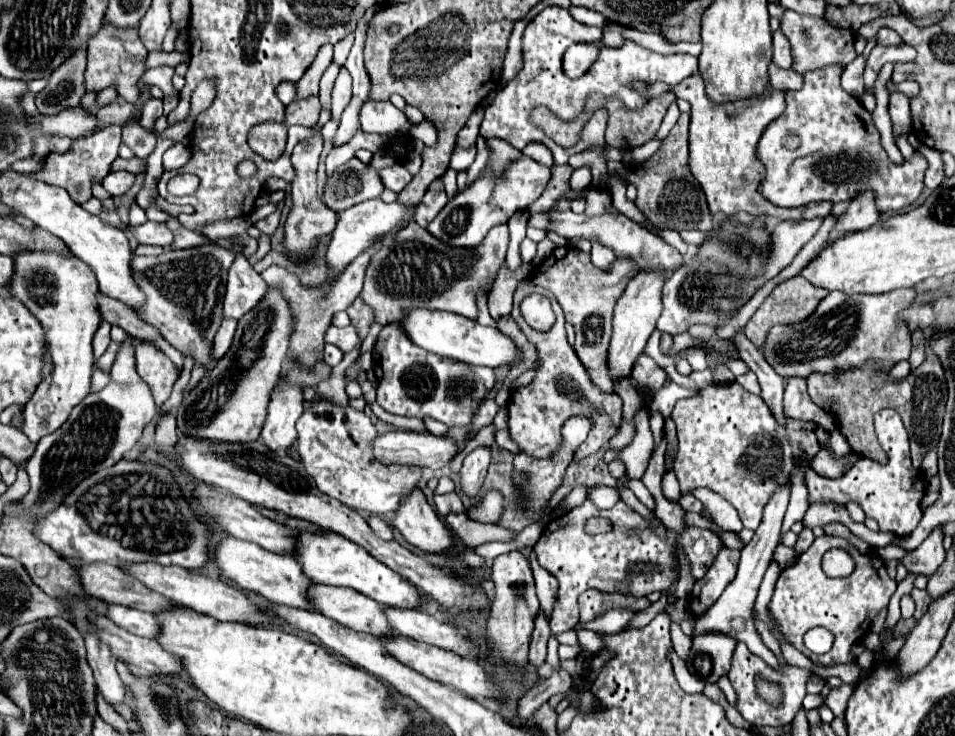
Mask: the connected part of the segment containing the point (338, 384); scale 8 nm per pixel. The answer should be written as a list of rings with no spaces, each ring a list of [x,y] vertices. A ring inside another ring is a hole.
[[[359,342],[359,346],[357,348],[353,348],[351,352],[347,352],[345,356],[343,356],[343,360],[335,366],[335,368],[331,368],[331,374],[329,374],[329,378],[327,380],[321,380],[319,384],[317,384],[317,394],[323,398],[323,400],[329,400],[329,402],[335,402],[335,404],[339,404],[339,406],[347,406],[347,402],[349,402],[349,396],[345,394],[345,368],[359,356],[359,348],[361,348],[361,342]]]

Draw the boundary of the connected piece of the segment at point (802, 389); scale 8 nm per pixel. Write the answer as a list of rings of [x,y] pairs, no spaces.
[[[791,378],[791,382],[787,382],[785,386],[785,414],[791,420],[817,422],[829,432],[837,428],[833,418],[829,414],[823,414],[823,410],[811,402],[807,394],[807,382],[803,382],[801,378]]]

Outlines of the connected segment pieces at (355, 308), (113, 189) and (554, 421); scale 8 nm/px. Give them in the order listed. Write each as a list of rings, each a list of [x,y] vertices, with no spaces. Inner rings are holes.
[[[357,298],[357,300],[347,308],[347,314],[349,314],[351,324],[357,328],[359,338],[361,338],[361,342],[363,342],[365,336],[367,336],[367,332],[369,332],[369,326],[373,324],[373,310],[371,310],[367,304],[363,304],[361,298]]]
[[[111,172],[103,180],[103,188],[109,190],[113,196],[121,196],[133,186],[133,182],[135,182],[135,174],[131,172]]]
[[[523,280],[515,290],[511,316],[515,318],[515,322],[519,324],[519,328],[527,336],[527,340],[531,340],[537,346],[539,360],[541,360],[541,366],[539,366],[533,382],[525,388],[511,392],[511,398],[509,398],[509,404],[507,404],[511,438],[523,448],[525,454],[531,454],[533,458],[547,458],[547,454],[551,454],[551,450],[555,450],[555,446],[559,446],[559,428],[563,426],[563,422],[571,416],[589,416],[589,418],[593,418],[593,426],[585,442],[579,446],[575,460],[581,460],[589,454],[595,454],[601,446],[605,446],[617,434],[617,430],[621,426],[621,418],[623,418],[621,398],[617,394],[601,394],[599,388],[595,384],[591,384],[591,380],[587,378],[587,372],[583,370],[583,364],[579,362],[575,350],[567,342],[563,310],[549,290],[531,286],[529,280]],[[533,292],[547,296],[553,304],[553,312],[557,314],[557,322],[549,332],[533,330],[523,320],[523,316],[519,312],[521,300],[525,296],[533,294]]]

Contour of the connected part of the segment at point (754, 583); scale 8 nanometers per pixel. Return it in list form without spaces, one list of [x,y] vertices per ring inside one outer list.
[[[781,486],[769,498],[769,502],[767,502],[767,506],[763,510],[763,520],[761,520],[759,528],[755,530],[751,542],[741,550],[741,562],[739,562],[739,572],[737,572],[735,580],[725,588],[721,598],[715,602],[715,606],[711,606],[711,610],[707,610],[707,616],[695,620],[695,634],[703,634],[703,632],[725,632],[725,634],[731,634],[739,642],[745,642],[755,656],[759,656],[767,666],[771,666],[777,672],[781,672],[779,670],[779,662],[777,662],[775,654],[771,654],[767,650],[767,646],[763,646],[763,642],[759,642],[759,634],[755,634],[755,626],[751,622],[751,612],[753,612],[755,594],[759,590],[763,574],[765,574],[765,570],[767,570],[767,566],[771,562],[775,546],[779,544],[781,522],[783,522],[783,514],[787,510],[787,504],[789,504],[789,488]]]

